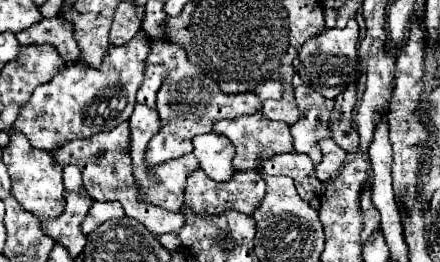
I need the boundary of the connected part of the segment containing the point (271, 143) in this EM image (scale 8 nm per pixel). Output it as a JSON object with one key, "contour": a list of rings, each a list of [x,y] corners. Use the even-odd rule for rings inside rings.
{"contour":[[[255,112],[253,116],[241,116],[241,120],[219,120],[213,128],[217,134],[227,136],[237,154],[233,158],[233,164],[237,170],[255,170],[259,160],[265,160],[269,156],[275,154],[283,154],[283,152],[293,152],[293,140],[289,134],[289,124],[285,122],[273,122],[269,118],[265,118],[261,112]]]}

